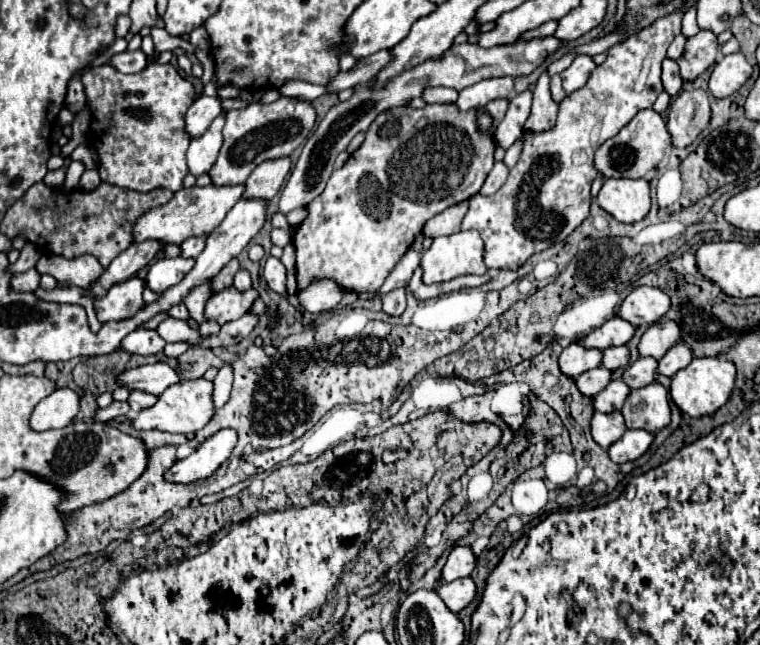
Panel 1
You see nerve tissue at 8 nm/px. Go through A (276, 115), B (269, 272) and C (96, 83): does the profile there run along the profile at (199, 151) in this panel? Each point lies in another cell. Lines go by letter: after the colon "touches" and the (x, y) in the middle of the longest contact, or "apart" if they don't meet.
A: touches (222, 143)
B: apart
C: touches (185, 157)

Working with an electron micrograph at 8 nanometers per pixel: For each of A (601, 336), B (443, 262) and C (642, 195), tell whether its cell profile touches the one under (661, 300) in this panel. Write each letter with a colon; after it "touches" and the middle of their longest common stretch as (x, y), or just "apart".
A: touches (626, 320)
B: apart
C: apart

